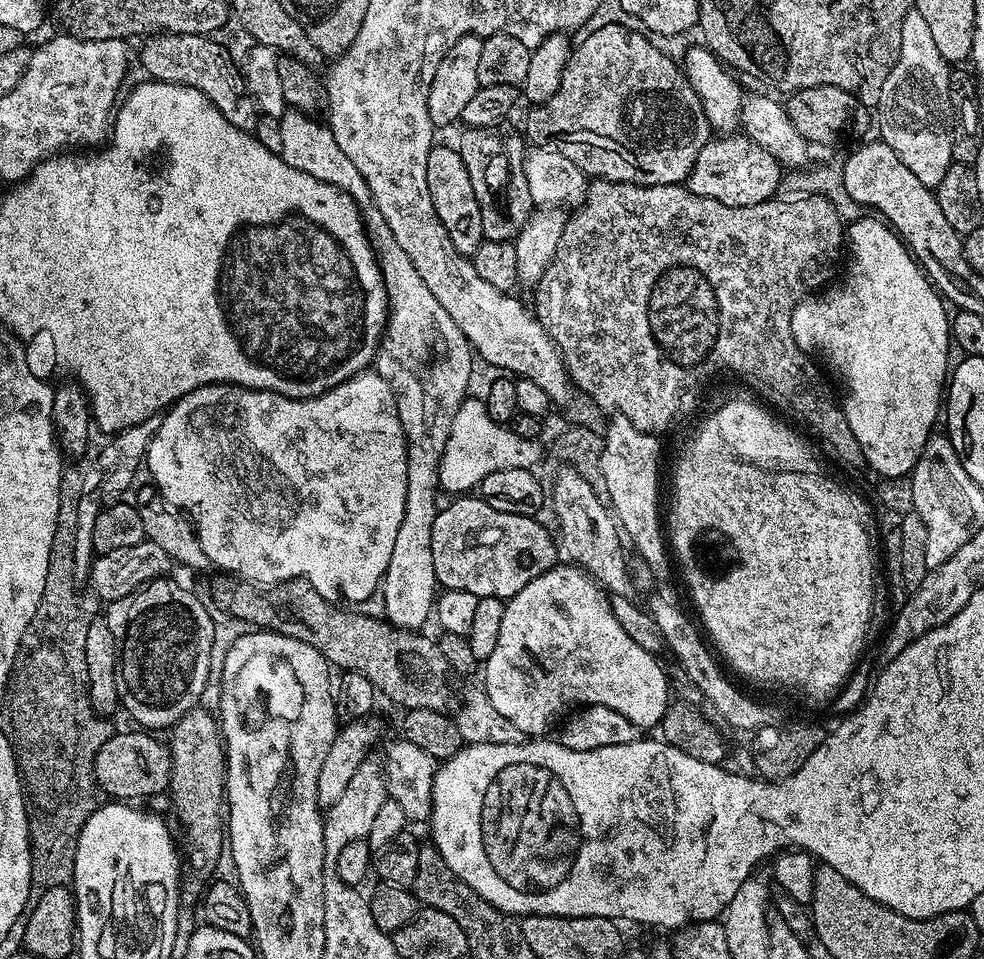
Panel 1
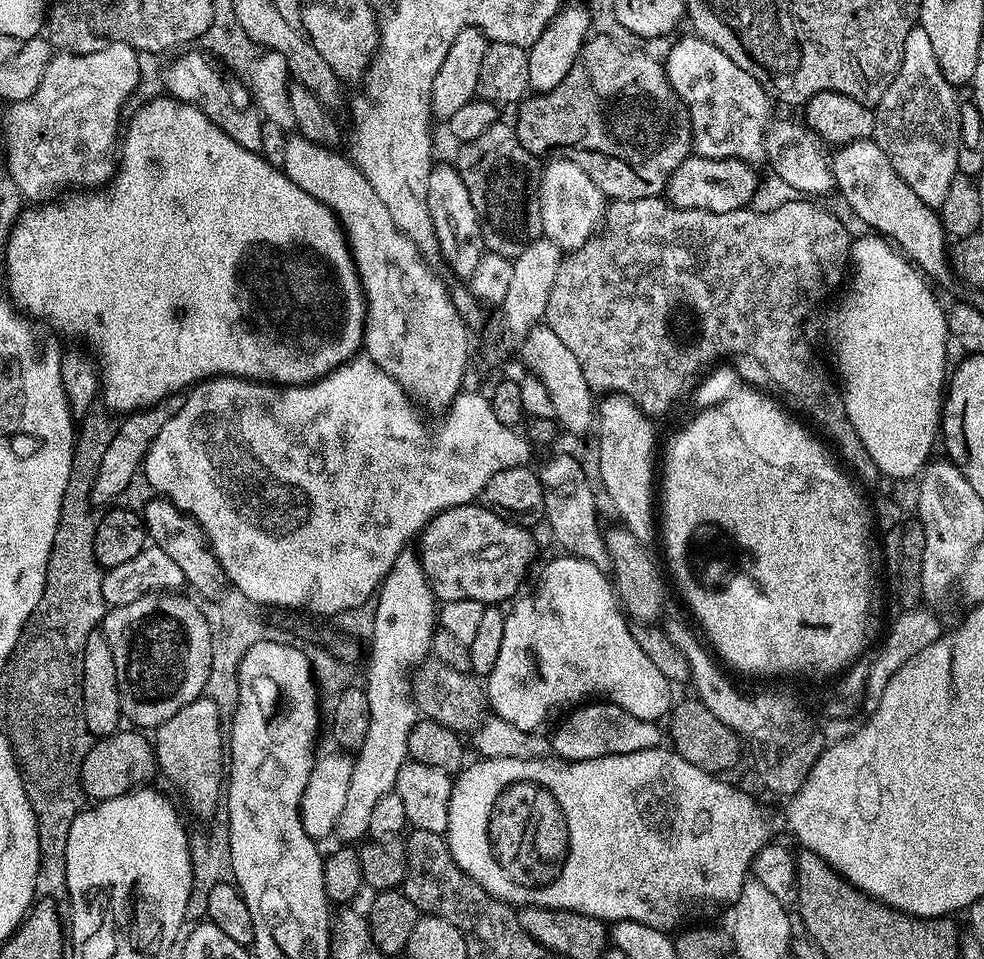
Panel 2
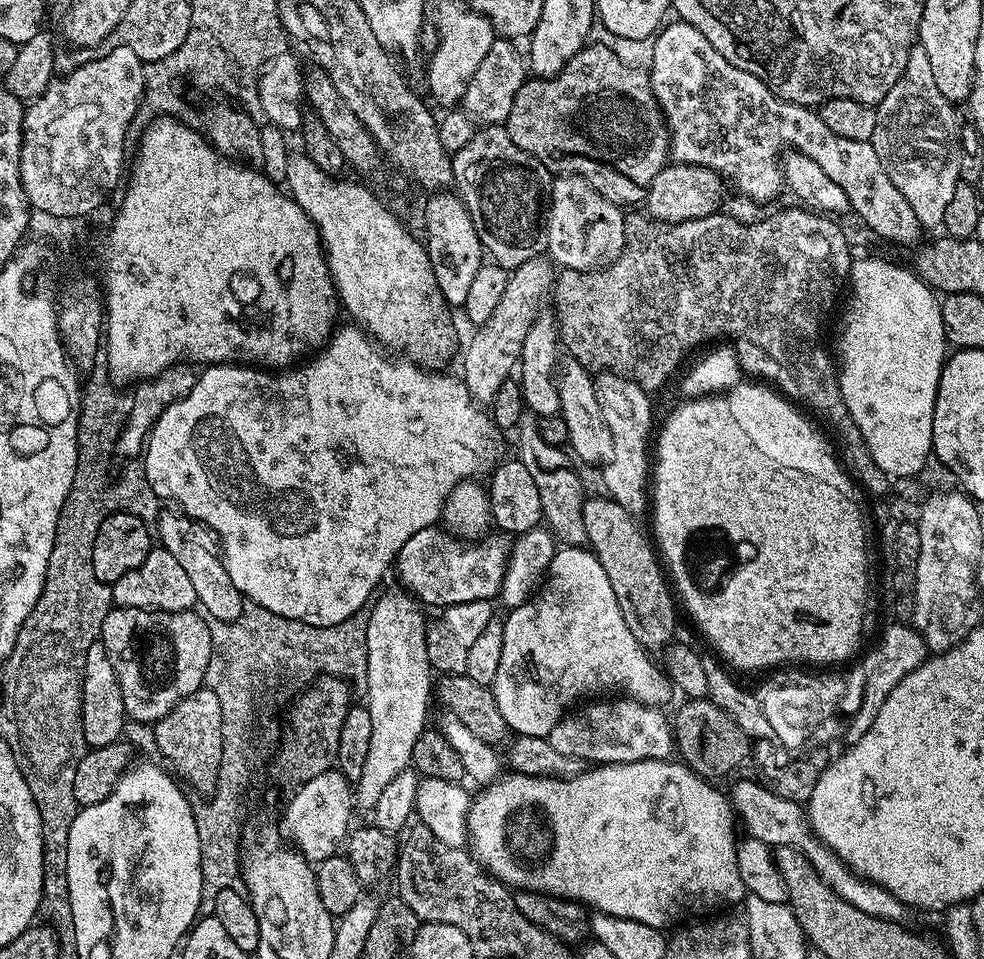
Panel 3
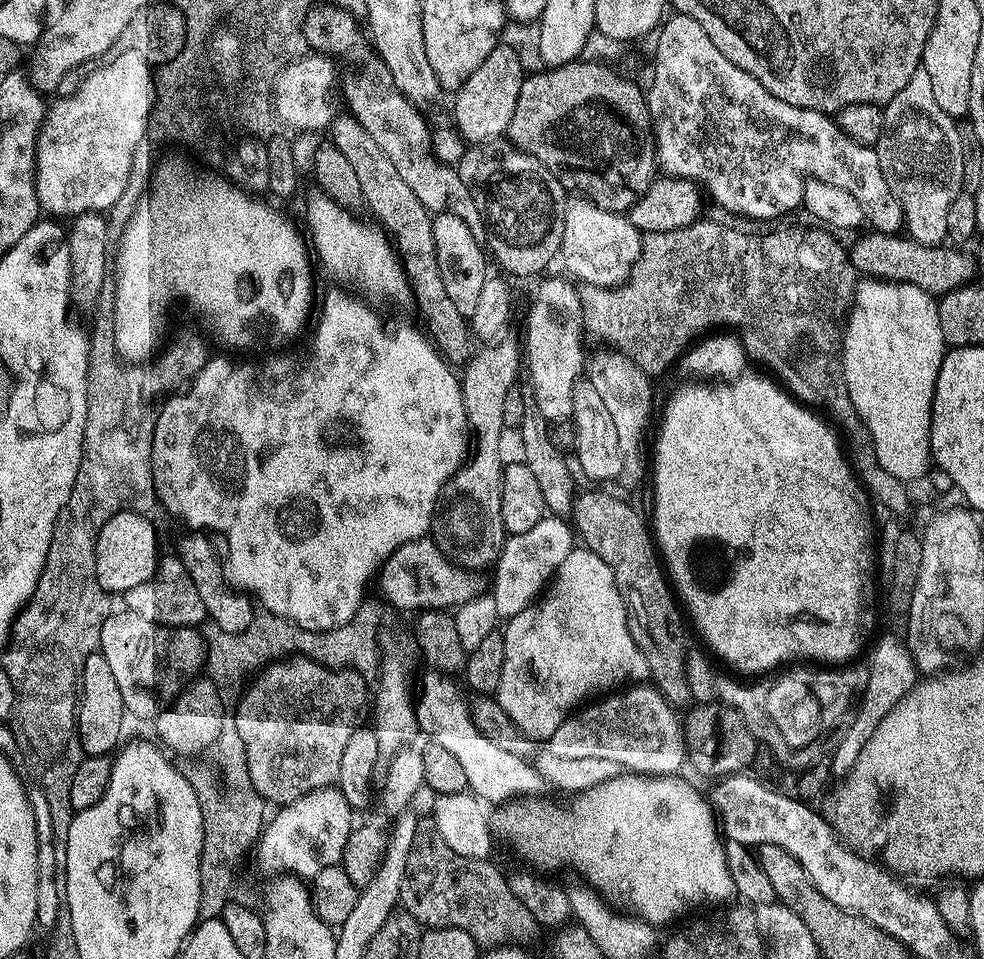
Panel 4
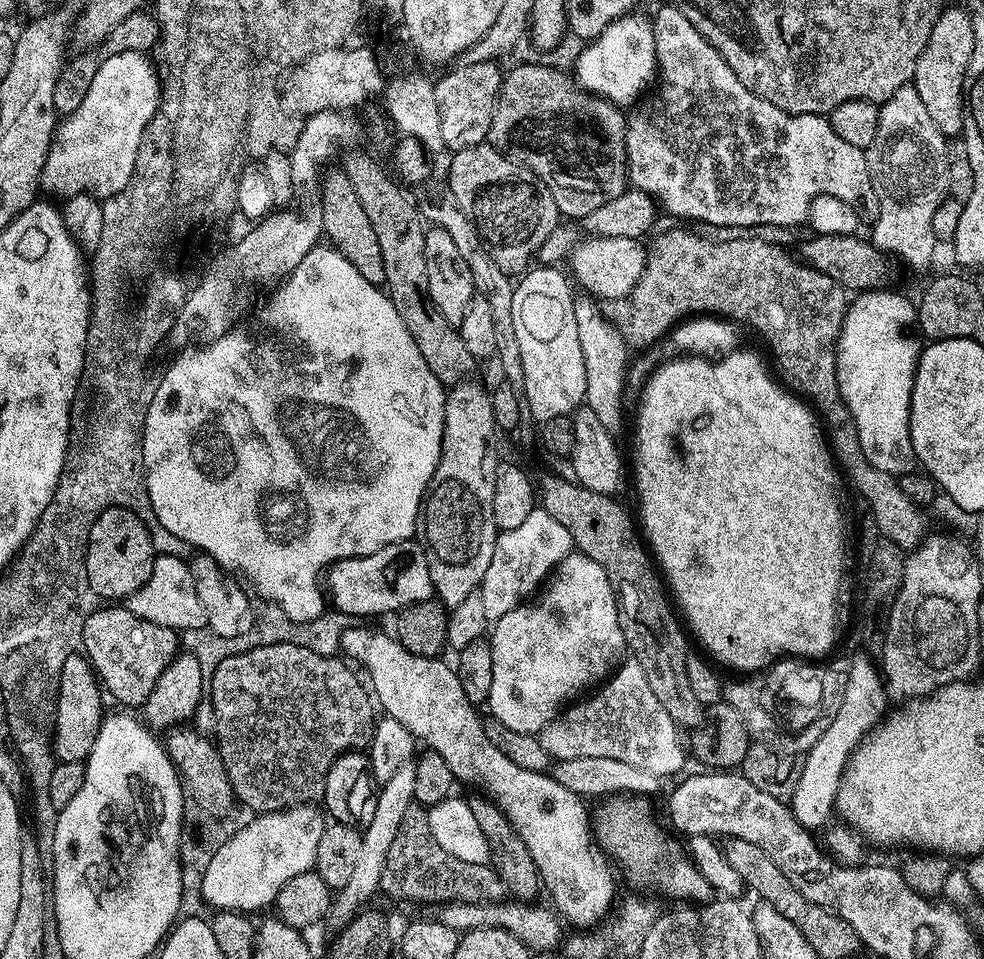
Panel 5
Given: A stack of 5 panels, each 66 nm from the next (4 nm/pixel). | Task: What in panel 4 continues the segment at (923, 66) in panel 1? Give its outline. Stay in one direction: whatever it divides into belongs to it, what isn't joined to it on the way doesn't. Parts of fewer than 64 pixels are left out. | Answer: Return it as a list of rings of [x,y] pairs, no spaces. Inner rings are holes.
[[[923,66],[916,72],[887,101],[882,108],[884,114],[884,131],[876,139],[874,149],[880,163],[882,174],[891,186],[893,194],[900,200],[901,210],[904,211],[904,225],[907,235],[917,244],[940,246],[945,243],[948,231],[946,230],[946,210],[950,210],[950,202],[958,198],[958,194],[965,187],[964,148],[956,137],[957,121],[938,106],[938,98],[934,98],[934,85],[930,83],[930,74],[926,74]]]

